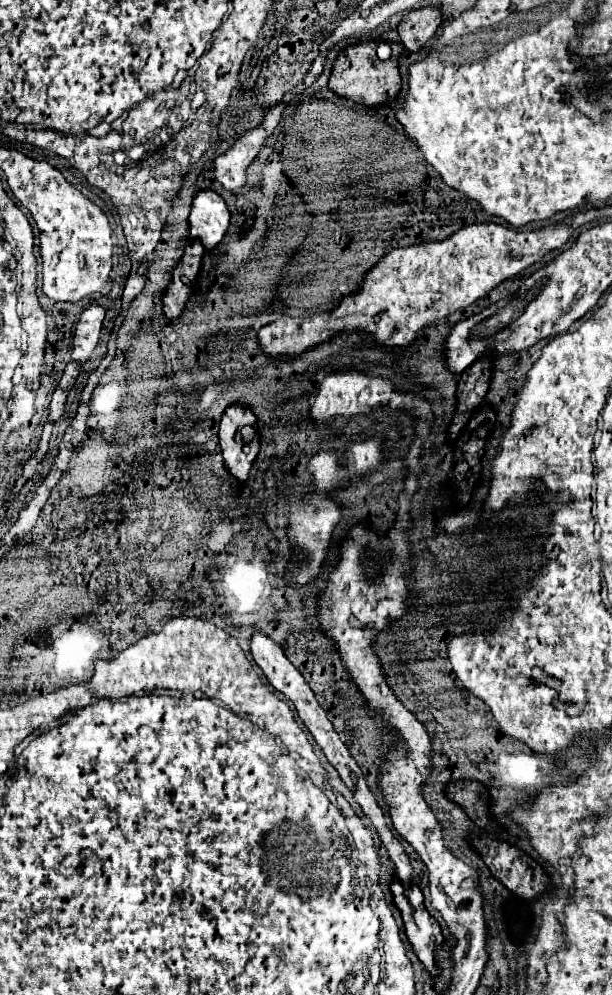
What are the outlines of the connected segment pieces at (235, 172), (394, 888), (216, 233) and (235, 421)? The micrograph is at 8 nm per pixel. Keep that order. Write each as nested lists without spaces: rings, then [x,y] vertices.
[[[263,126],[247,130],[225,154],[215,158],[215,162],[213,162],[215,180],[227,190],[241,188],[245,184],[247,166],[259,154],[259,150],[263,148],[263,142],[269,134],[271,132]]]
[[[393,876],[389,890],[393,894],[393,904],[399,908],[405,924],[405,934],[419,956],[419,960],[425,964],[425,968],[431,972],[431,976],[439,974],[439,968],[435,964],[435,950],[439,944],[443,944],[441,928],[437,920],[427,912],[423,904],[423,894],[417,884],[405,886],[399,882],[397,876]]]
[[[201,190],[189,214],[189,240],[199,240],[207,250],[217,248],[229,228],[229,218],[223,198],[213,190]]]
[[[229,406],[219,426],[219,446],[223,452],[225,470],[237,480],[239,488],[249,480],[249,470],[259,454],[259,436],[255,434],[249,442],[243,440],[241,430],[255,426],[255,414],[249,408]]]

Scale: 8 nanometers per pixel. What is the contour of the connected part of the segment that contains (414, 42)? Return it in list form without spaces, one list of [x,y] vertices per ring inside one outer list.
[[[425,6],[405,14],[397,26],[397,32],[403,46],[411,52],[417,52],[431,40],[439,24],[441,24],[441,12],[433,6]]]

